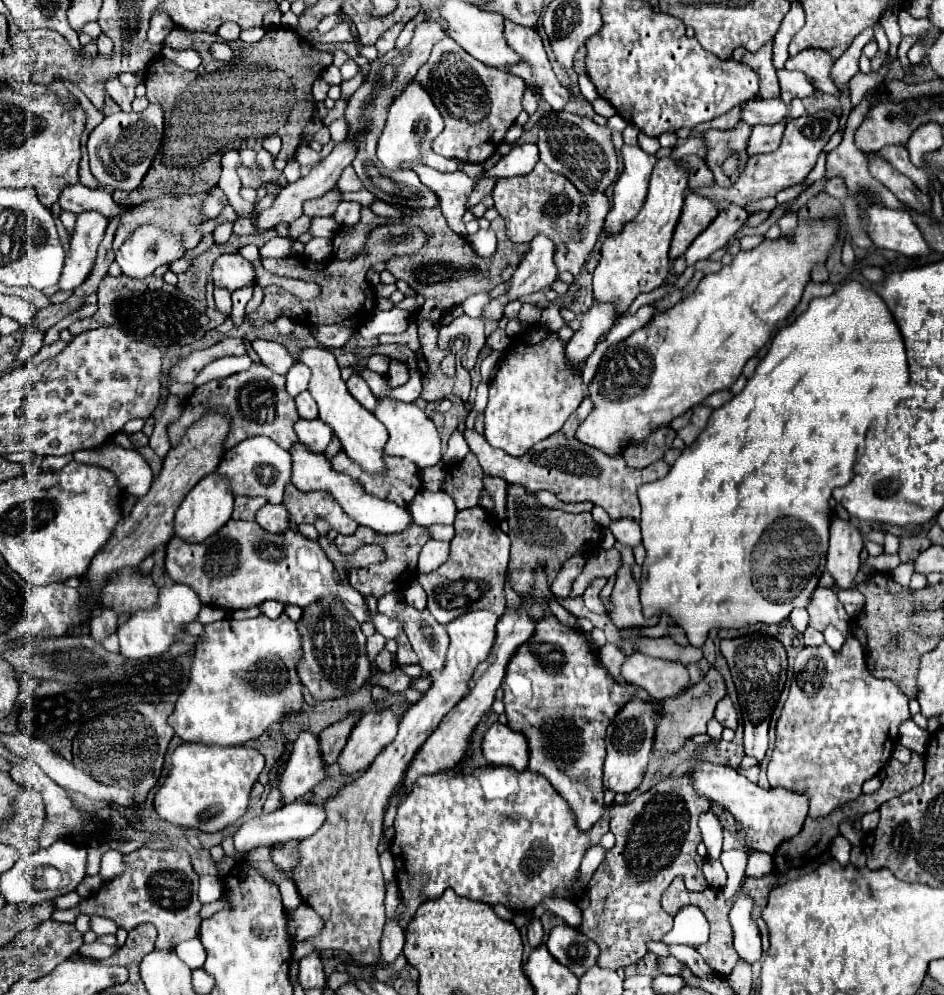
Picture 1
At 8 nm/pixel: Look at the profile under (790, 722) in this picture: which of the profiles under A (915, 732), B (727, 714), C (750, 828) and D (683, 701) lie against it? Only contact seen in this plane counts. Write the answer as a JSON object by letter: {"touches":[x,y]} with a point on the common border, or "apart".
{"A":{"touches":[899,727]},"B":"apart","C":{"touches":[797,793]},"D":"apart"}

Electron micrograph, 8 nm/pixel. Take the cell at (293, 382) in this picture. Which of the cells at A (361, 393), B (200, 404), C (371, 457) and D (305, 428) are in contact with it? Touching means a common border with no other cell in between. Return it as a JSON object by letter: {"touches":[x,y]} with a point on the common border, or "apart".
{"A":"apart","B":{"touches":[285,387]},"C":{"touches":[309,371]},"D":"apart"}

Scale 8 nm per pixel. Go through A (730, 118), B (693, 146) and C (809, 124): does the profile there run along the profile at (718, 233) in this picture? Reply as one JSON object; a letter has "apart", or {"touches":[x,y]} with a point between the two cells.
{"A":"apart","B":"apart","C":{"touches":[737,204]}}

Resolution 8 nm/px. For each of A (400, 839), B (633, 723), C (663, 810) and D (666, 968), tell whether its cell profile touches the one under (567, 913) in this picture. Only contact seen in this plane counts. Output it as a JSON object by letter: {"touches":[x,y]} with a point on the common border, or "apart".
{"A":{"touches":[541,900]},"B":"apart","C":{"touches":[582,919]},"D":"apart"}

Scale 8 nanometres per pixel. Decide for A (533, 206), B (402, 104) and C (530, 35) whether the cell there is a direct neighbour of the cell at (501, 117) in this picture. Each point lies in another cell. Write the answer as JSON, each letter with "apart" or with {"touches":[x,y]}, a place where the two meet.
{"A":"apart","B":{"touches":[443,121]},"C":{"touches":[518,76]}}

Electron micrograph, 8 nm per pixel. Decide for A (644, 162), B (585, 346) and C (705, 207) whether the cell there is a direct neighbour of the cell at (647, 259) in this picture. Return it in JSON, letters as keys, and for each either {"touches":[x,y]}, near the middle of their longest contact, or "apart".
{"A":{"touches":[642,203]},"B":{"touches":[609,303]},"C":{"touches":[675,226]}}

